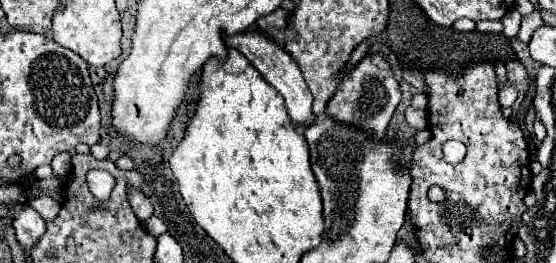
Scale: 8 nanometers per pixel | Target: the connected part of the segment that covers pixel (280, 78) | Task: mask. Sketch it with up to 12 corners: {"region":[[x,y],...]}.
{"region":[[258,29],[224,35],[284,97],[294,123],[314,123],[298,63]]}

